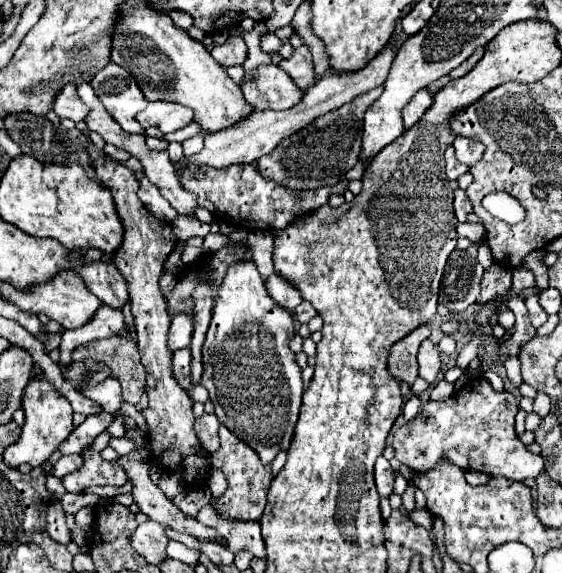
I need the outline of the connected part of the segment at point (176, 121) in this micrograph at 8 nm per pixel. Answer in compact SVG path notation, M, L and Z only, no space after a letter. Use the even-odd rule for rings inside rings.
M151 101L145 111L137 115L137 121L147 127L157 127L163 133L177 131L191 123L193 109L185 109L183 105L171 103L171 101Z

